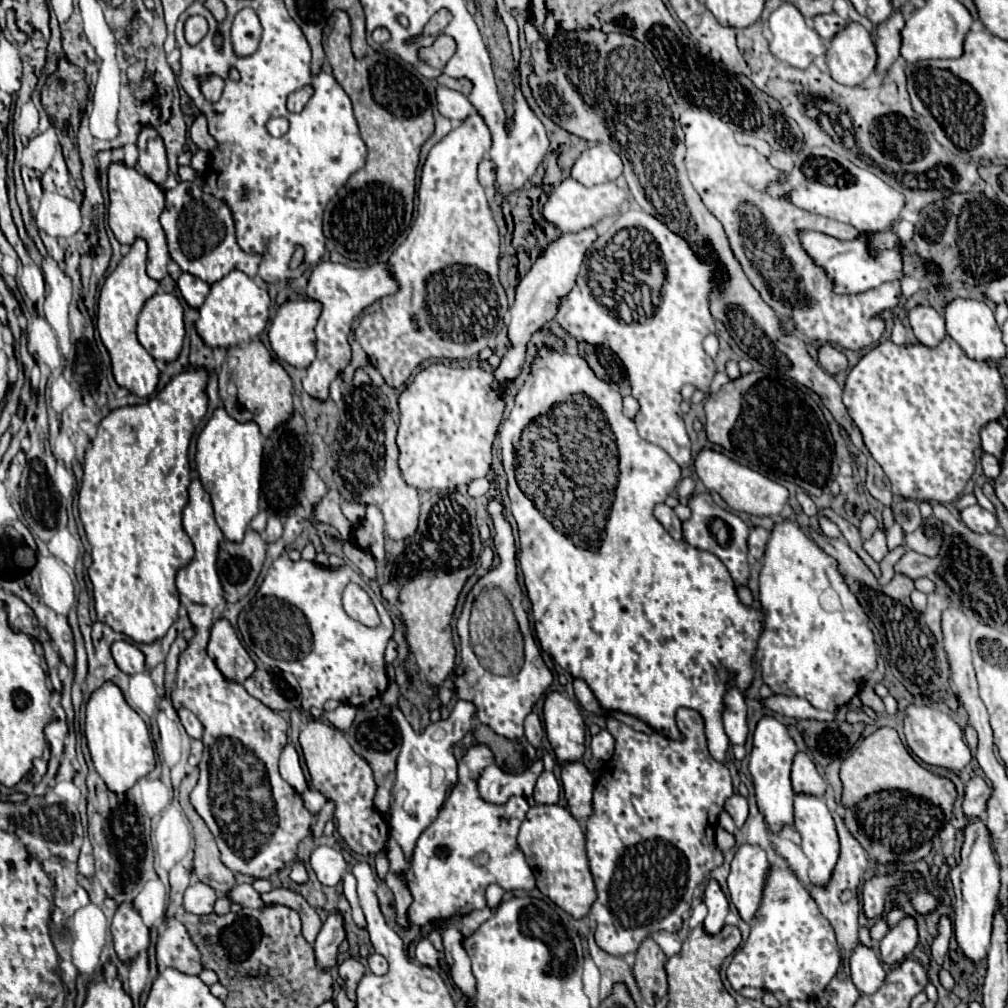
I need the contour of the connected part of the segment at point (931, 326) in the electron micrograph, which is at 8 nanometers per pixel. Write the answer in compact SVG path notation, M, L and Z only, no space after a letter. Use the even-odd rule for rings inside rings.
M916 305L908 313L910 325L914 329L914 335L924 345L938 345L946 333L944 329L944 317L930 305Z

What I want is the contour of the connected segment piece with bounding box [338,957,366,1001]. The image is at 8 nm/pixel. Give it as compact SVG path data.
M348 957L348 959L344 959L344 961L338 965L338 973L340 973L340 977L342 977L344 983L346 983L348 999L350 999L350 1001L356 1001L356 985L358 985L358 981L362 979L362 975L366 973L364 965L362 965L358 959Z

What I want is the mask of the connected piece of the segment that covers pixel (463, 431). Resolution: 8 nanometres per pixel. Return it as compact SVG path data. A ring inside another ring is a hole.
M442 361L430 363L424 367L402 391L398 399L400 407L400 423L398 423L398 449L400 449L400 473L404 481L414 489L426 491L446 491L456 489L460 485L468 485L474 479L486 477L492 465L492 443L496 439L498 425L502 421L506 399L504 393L512 387L512 381L502 381L502 389L494 389L494 373L492 369L482 367L466 367L456 369L444 365Z

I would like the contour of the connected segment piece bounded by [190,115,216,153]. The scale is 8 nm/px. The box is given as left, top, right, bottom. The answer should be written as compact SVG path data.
M200 115L196 121L194 121L194 125L192 125L192 129L190 129L190 137L192 137L192 141L198 145L198 149L202 149L202 151L214 151L214 147L216 147L216 143L214 143L214 137L208 133L208 129L206 129L206 119L204 119L204 115Z

